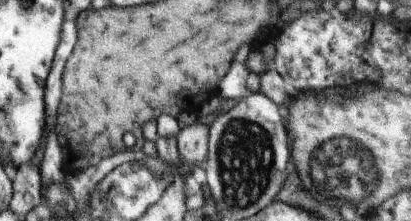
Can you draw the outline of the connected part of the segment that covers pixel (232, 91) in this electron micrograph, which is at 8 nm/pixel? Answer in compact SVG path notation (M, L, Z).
M246 44L238 46L238 50L236 50L236 54L232 58L230 70L226 72L226 76L222 80L218 81L216 94L218 98L238 98L240 100L249 95L244 84L244 80L249 74L244 62L246 54L248 54L248 46Z

